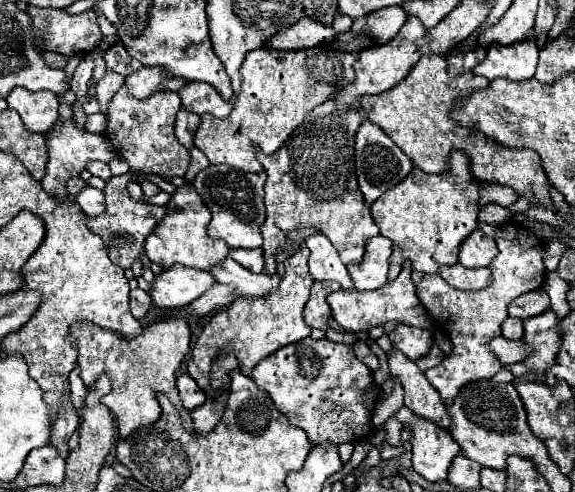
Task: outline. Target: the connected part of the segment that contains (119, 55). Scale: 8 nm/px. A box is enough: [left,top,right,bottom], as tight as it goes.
[104,42,142,76]

